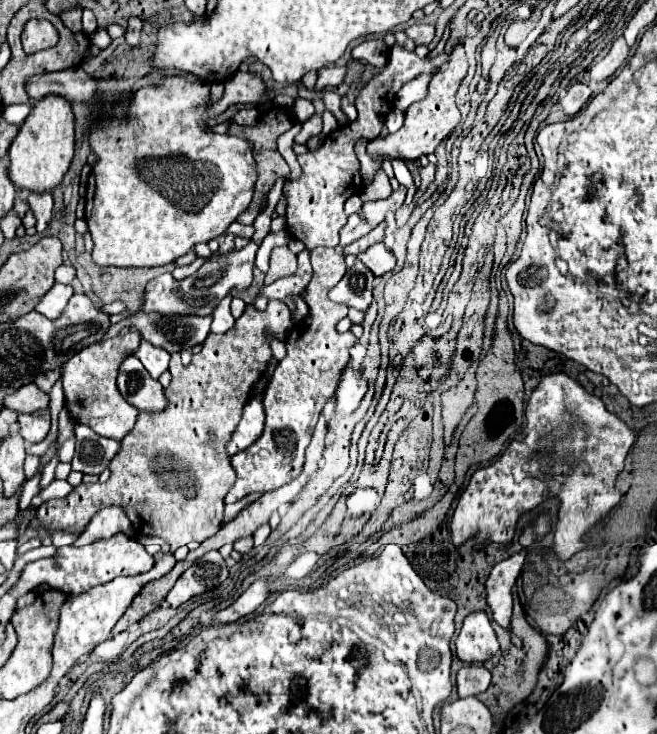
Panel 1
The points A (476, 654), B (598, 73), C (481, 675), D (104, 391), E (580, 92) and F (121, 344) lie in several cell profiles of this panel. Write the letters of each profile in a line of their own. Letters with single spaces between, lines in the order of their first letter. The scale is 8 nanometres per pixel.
A
B
C
D F
E

